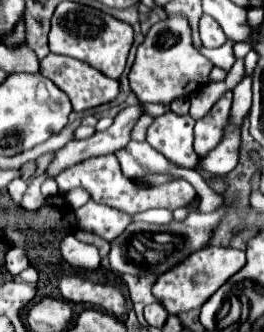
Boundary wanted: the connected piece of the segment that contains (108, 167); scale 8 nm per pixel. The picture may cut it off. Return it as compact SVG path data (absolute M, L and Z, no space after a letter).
M99 156L99 158L89 158L85 162L79 162L79 166L71 166L67 170L63 170L57 176L57 184L61 192L71 192L73 188L85 188L91 194L91 200L95 200L97 204L105 204L105 206L113 206L121 212L127 214L137 214L137 212L145 212L151 208L167 208L167 210L177 210L181 206L187 206L193 200L193 186L189 182L167 182L161 186L141 186L135 180L129 180L123 176L119 162L115 156Z

